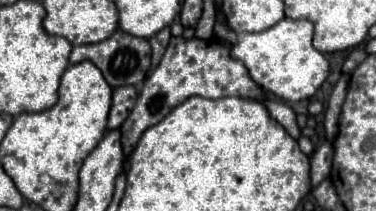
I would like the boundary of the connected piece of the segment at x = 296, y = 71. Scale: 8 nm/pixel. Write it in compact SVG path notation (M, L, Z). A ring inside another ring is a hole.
M284 18L264 32L242 36L232 48L232 58L242 60L252 80L272 96L286 102L307 100L316 94L330 71L324 54L312 46L312 32L314 26L310 20Z

